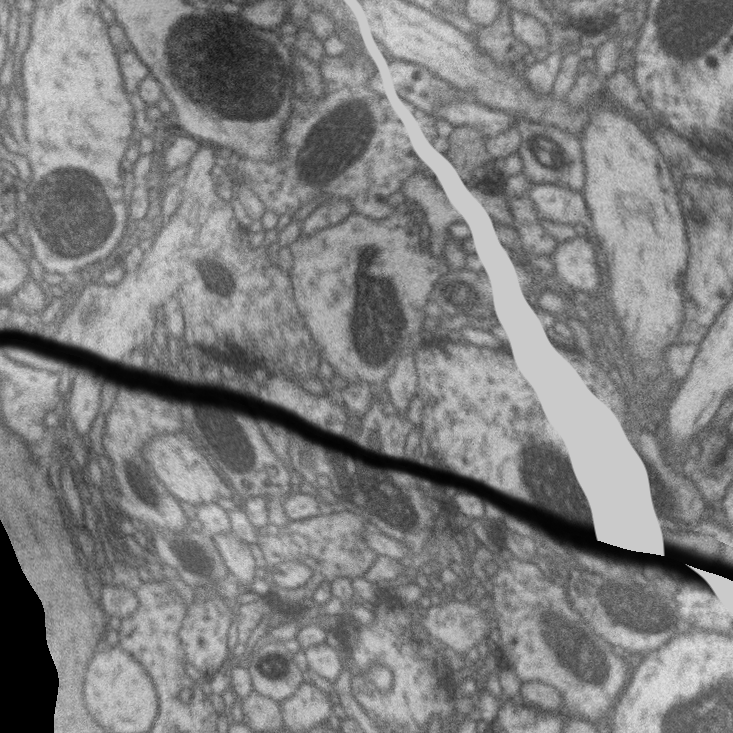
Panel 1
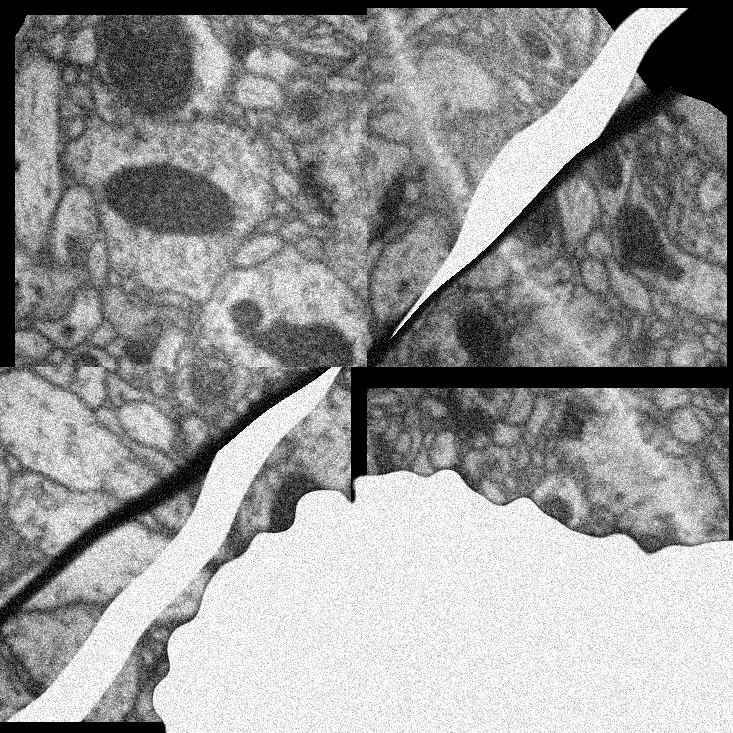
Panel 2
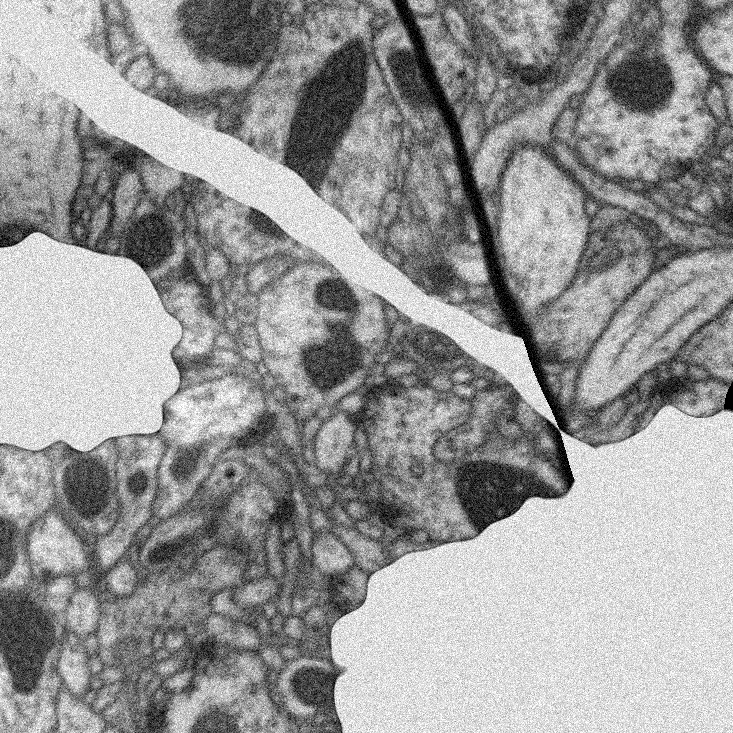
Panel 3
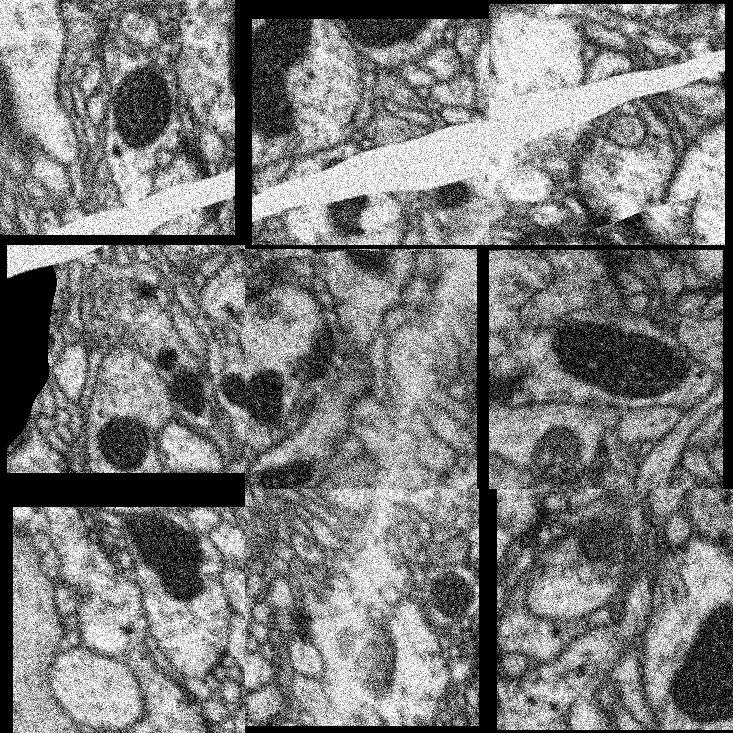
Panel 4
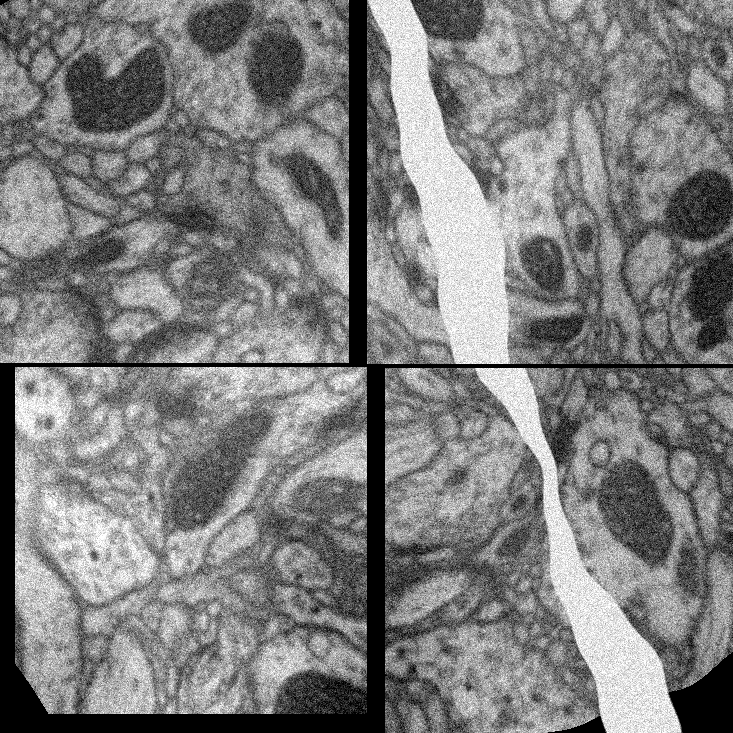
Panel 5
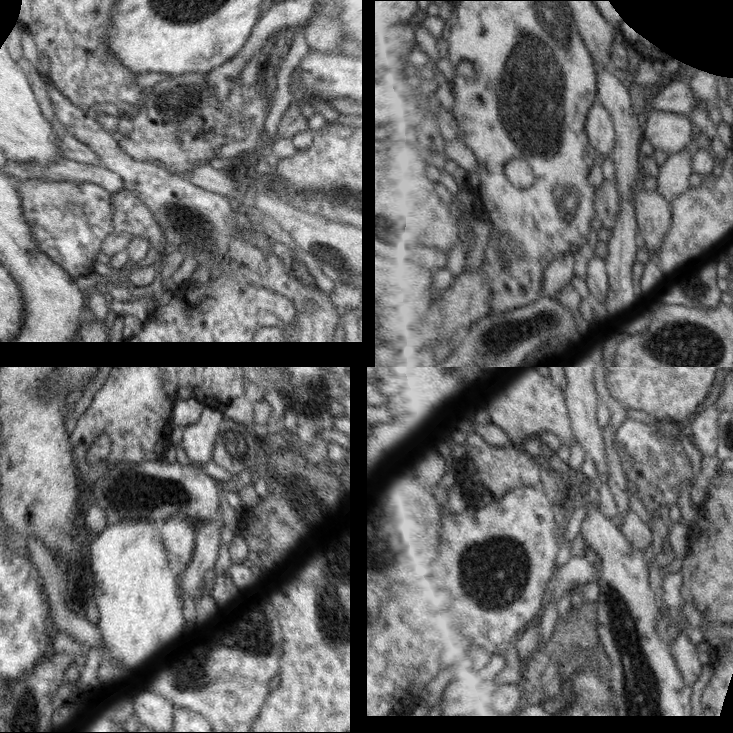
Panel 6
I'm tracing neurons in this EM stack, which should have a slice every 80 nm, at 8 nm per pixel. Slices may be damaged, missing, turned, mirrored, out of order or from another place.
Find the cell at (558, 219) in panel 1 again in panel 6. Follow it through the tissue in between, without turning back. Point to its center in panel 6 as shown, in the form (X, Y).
(179, 539)

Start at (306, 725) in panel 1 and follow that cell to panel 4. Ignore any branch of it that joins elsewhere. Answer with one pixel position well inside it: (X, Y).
(267, 700)

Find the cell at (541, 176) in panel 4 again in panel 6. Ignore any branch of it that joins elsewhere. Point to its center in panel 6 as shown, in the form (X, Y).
(198, 442)

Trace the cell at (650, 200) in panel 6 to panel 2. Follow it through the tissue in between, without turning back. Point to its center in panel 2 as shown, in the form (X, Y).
(633, 294)

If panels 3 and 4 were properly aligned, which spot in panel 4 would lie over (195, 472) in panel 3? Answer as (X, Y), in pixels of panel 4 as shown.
(274, 404)

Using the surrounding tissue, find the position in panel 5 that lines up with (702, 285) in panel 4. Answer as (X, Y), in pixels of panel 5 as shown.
(109, 445)

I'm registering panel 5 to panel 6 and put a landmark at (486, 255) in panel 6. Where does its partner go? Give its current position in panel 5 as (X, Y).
(549, 399)

